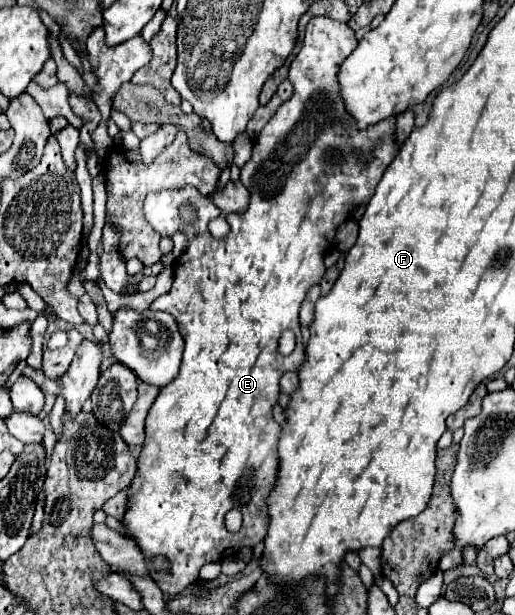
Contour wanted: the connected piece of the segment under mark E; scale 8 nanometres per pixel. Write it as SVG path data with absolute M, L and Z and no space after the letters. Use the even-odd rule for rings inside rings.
M313 17L309 23L307 23L307 29L305 29L305 39L303 39L303 47L299 51L299 55L293 59L291 67L289 67L289 81L291 85L295 87L295 93L289 101L285 101L277 113L271 117L271 121L263 127L259 139L255 141L253 145L253 157L251 161L241 169L241 183L249 189L251 193L251 203L247 207L245 213L229 213L225 219L227 223L231 225L231 231L227 233L227 237L223 239L213 239L209 229L207 229L207 223L215 217L219 217L219 209L213 205L211 197L203 197L197 189L193 187L185 187L185 189L169 189L169 191L161 191L161 193L151 193L147 195L147 201L145 201L145 217L147 221L163 233L163 237L171 237L175 231L183 231L189 239L189 247L187 251L177 259L175 267L173 267L173 287L167 295L155 299L149 307L153 311L165 311L165 313L171 313L179 325L179 333L183 333L183 343L185 343L185 349L183 349L183 357L181 357L181 369L179 369L179 375L177 379L173 379L169 385L165 385L155 403L151 405L149 413L147 413L147 419L145 419L145 443L143 443L143 449L141 449L141 455L137 459L137 473L135 473L135 479L131 481L131 487L129 487L129 505L127 505L127 513L121 521L121 525L125 527L123 535L133 539L137 543L137 547L141 549L141 553L145 555L145 559L155 559L157 555L163 555L167 557L169 561L169 569L164 571L151 573L152 578L159 585L159 589L163 591L165 597L175 597L179 593L183 593L189 585L193 585L199 577L199 569L205 565L205 563L211 563L211 561L221 561L225 557L231 557L231 555L237 555L239 549L243 547L255 547L263 537L265 537L265 529L267 529L267 495L271 491L271 485L275 481L275 475L277 475L277 455L275 455L275 445L277 445L277 439L279 439L279 423L273 419L271 415L271 409L273 405L277 403L277 395L279 395L279 377L289 371L289 369L299 369L299 365L303 363L303 355L305 355L305 347L301 343L301 331L299 331L299 307L301 307L301 301L305 299L305 293L311 285L317 285L321 281L321 277L325 275L325 265L323 265L323 257L325 253L333 247L333 239L335 239L335 229L339 227L339 223L347 221L349 217L349 211L351 207L355 205L367 205L371 195L375 193L375 187L377 183L381 181L385 169L389 167L389 163L395 159L399 147L395 145L395 117L389 117L385 121L379 121L377 125L371 125L367 129L357 129L355 125L355 119L345 111L345 105L343 105L343 99L339 95L339 83L337 83L337 71L339 71L339 65L347 59L347 55L357 47L357 39L355 39L355 33L353 29L347 25L347 23L339 23L339 21L333 21L329 17ZM331 149L337 149L341 153L341 159L339 163L333 163L327 155L327 151ZM183 205L191 205L195 207L195 221L191 223L185 223L181 219L181 207ZM285 329L293 329L295 335L297 335L297 347L291 355L283 357L279 355L277 351L277 341L279 341L279 335L285 331ZM231 509L239 509L243 513L243 527L239 533L229 533L227 529L223 529L223 517L227 511Z

